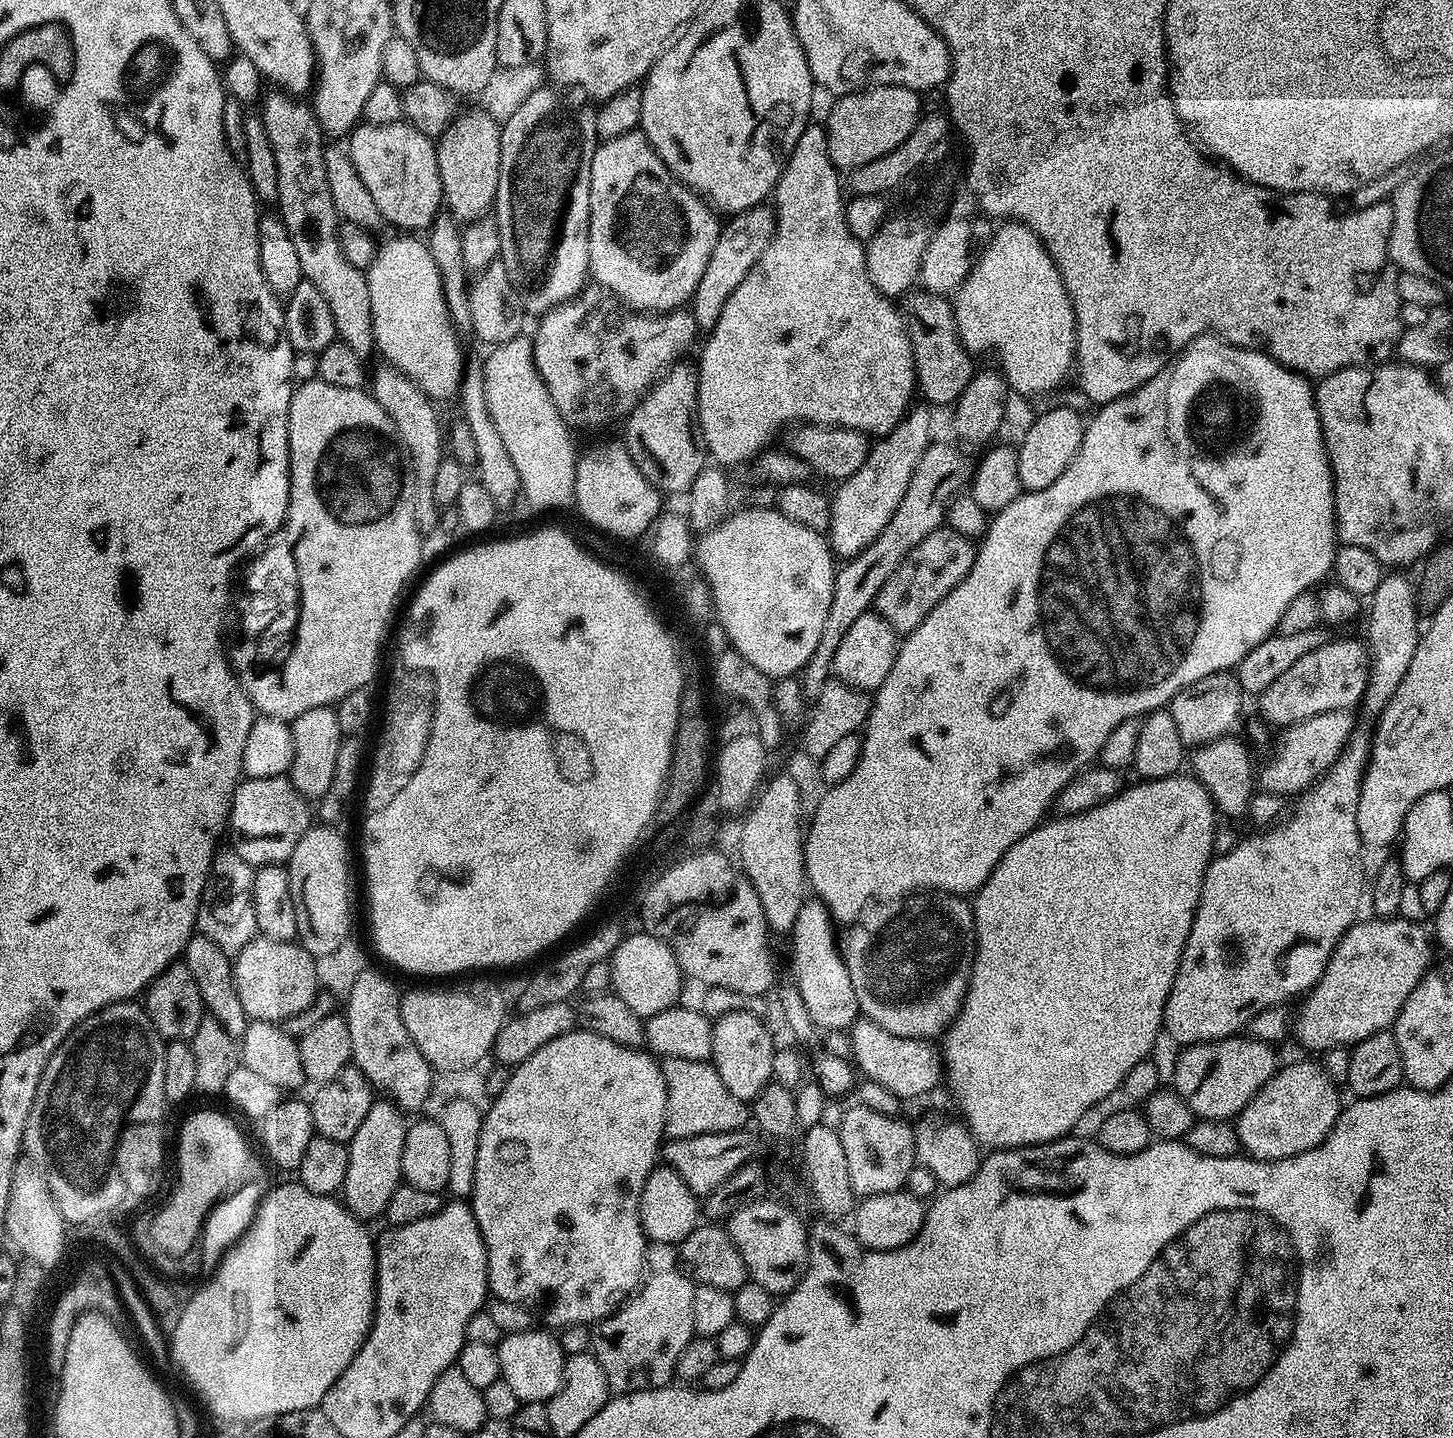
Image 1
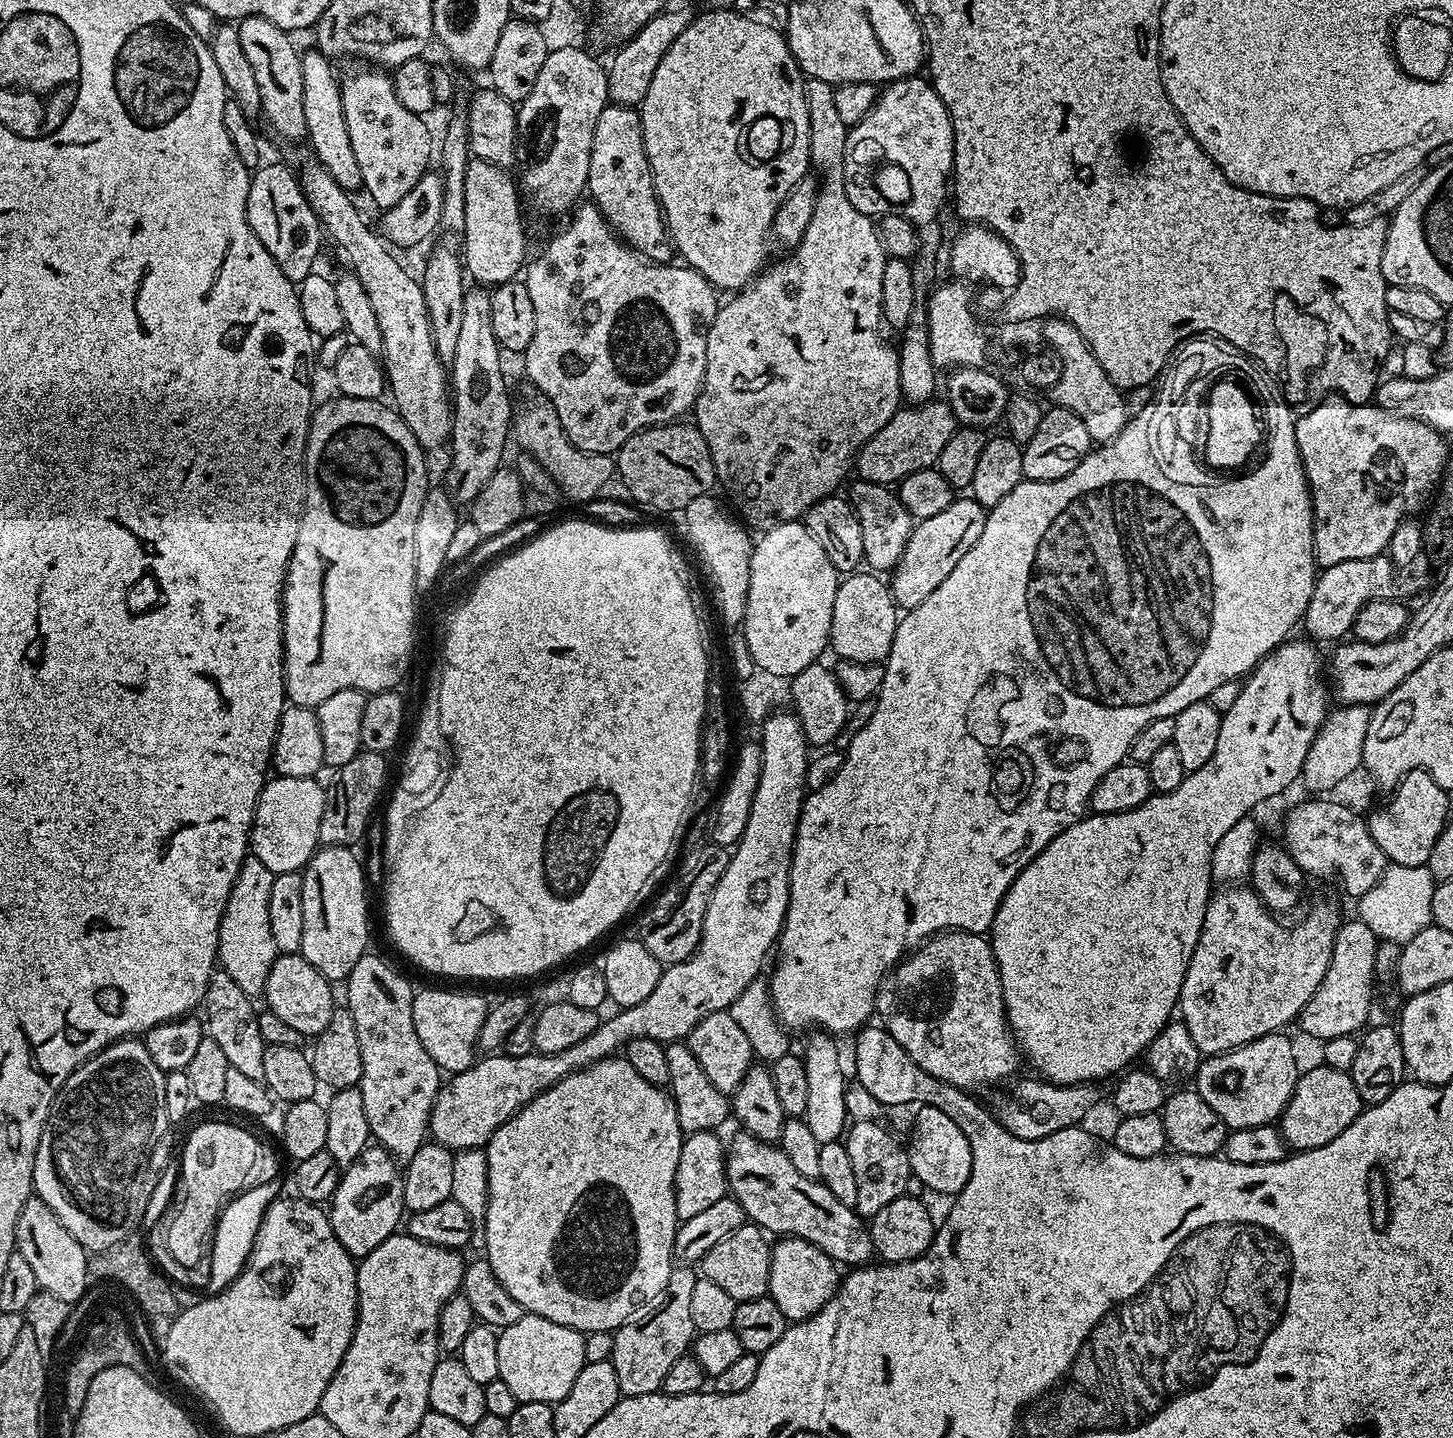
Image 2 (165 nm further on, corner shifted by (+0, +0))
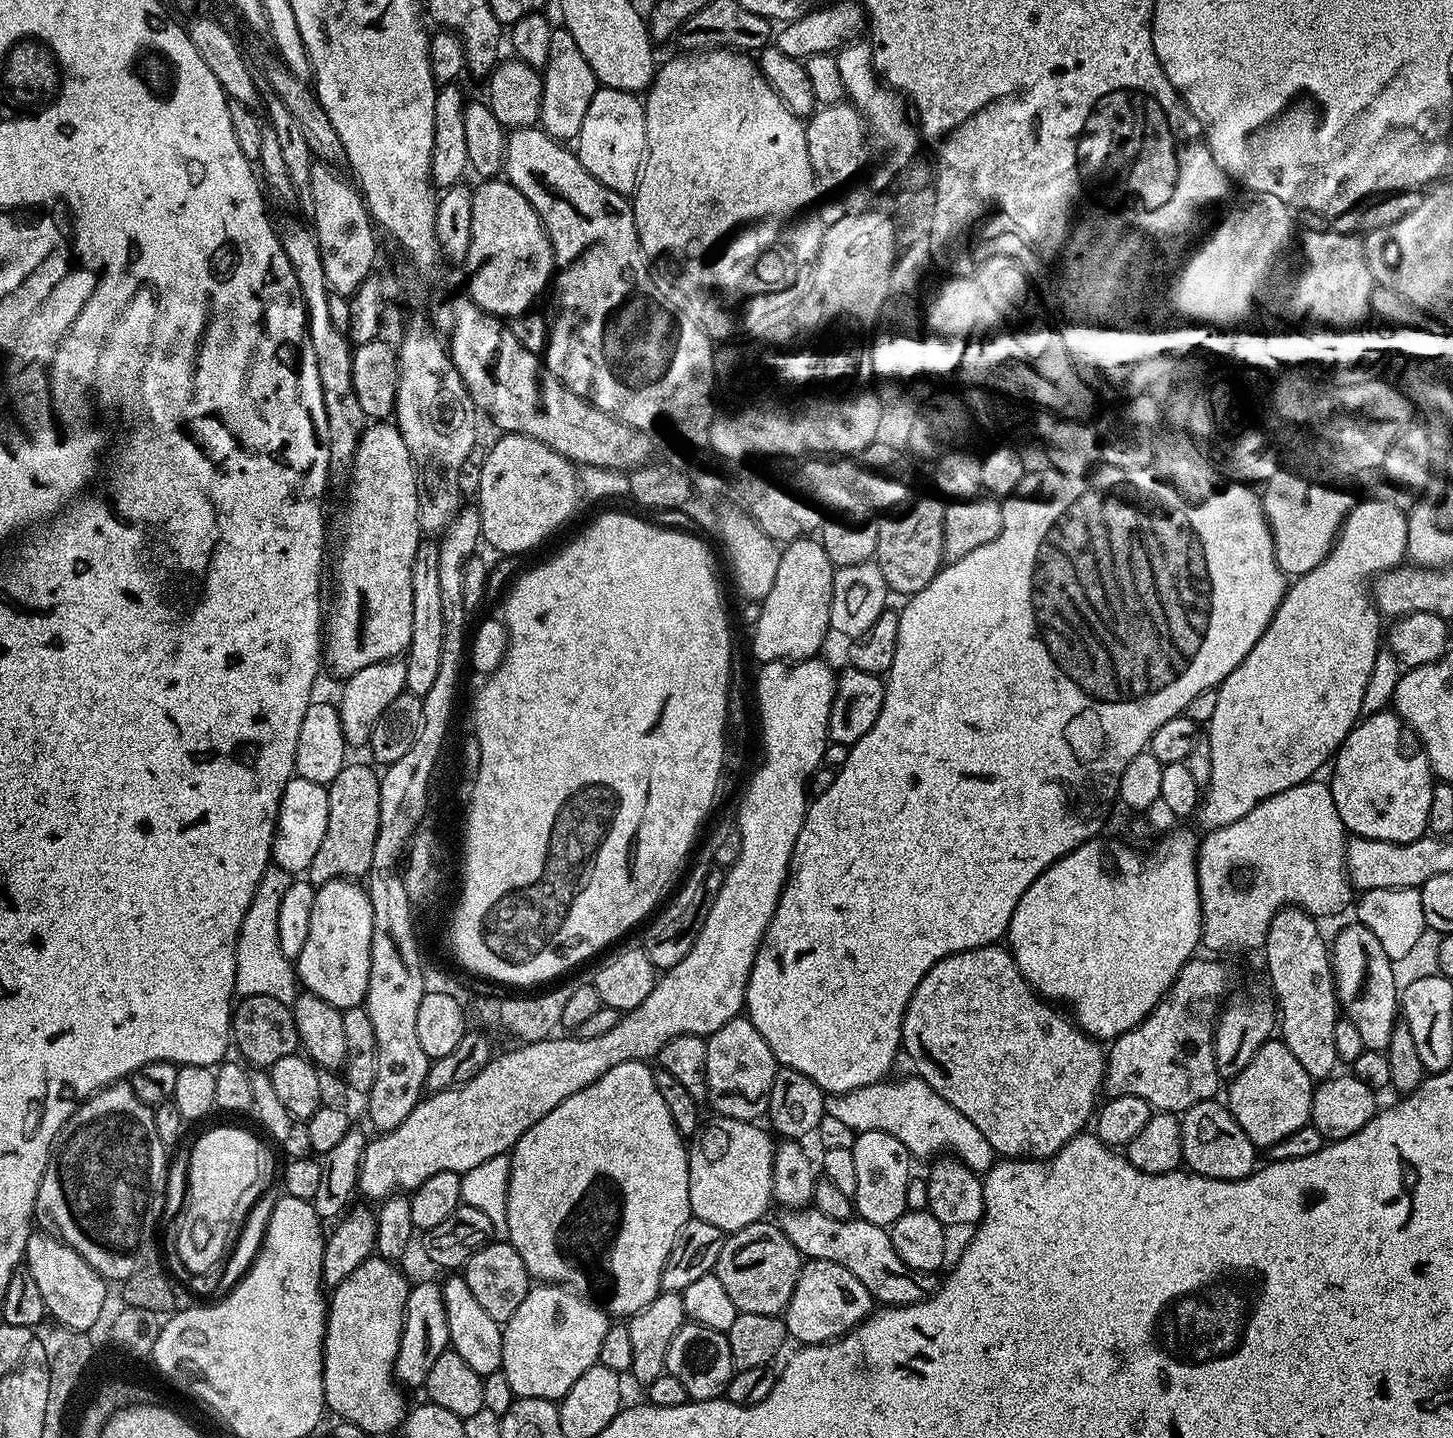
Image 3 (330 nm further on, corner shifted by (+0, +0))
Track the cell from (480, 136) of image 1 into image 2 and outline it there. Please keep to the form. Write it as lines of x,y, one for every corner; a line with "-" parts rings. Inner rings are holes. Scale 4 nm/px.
473,158
466,166
462,261
467,275
471,279
473,276
476,279
473,281
480,286
495,286
517,279
525,263
524,220
520,217
522,198
517,181
508,175
500,165
485,160

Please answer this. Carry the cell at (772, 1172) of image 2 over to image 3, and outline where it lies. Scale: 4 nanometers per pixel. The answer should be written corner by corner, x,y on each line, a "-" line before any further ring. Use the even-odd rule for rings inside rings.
793,1208
780,1212
778,1223
786,1238
794,1242
801,1257
808,1260
825,1260
838,1262
838,1266
846,1266
862,1286
871,1294
873,1301
884,1306
897,1304
917,1304
927,1300
942,1280
939,1275
927,1272
915,1272
907,1268
902,1258
898,1258
898,1250
894,1250
889,1229
883,1224
866,1222
859,1218
839,1220
826,1218
822,1210
813,1208

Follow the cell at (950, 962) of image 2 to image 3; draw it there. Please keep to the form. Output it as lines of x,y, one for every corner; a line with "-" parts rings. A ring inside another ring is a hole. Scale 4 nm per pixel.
999,943
988,944
986,952
955,952
942,958
934,966
930,966
926,978
922,978
922,982
918,982
918,986
906,1006
900,1035
902,1048
906,1056
908,1052
913,1066
916,1067
913,1068
915,1075
919,1076
921,1080
925,1080
934,1090
938,1090
938,1094
942,1094
942,1098
946,1098
946,1102
950,1102
950,1106
962,1110
962,1114
966,1114
966,1118
970,1118
970,1122
974,1122
974,1126
978,1126
978,1130
982,1130
982,1135
986,1137
986,1142
990,1142
997,1157
1014,1160
1046,1160
1058,1150
1062,1150
1062,1146
1066,1146
1066,1142
1070,1142
1070,1138
1081,1135
1087,1129
1084,1128
1087,1124
1089,1127
1102,1096
1106,1052
1101,1041
1081,1032
1071,1019
1063,1020
1052,1009
1055,1007
1049,1001
1041,998
1036,989
1028,983
1028,979
1018,970
1011,951
997,952
999,946

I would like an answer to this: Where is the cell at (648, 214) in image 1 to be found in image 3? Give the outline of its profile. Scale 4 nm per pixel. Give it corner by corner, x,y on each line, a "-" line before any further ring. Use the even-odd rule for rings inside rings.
597,87
594,98
590,98
590,106
586,106
586,118
582,118
582,130
574,141
576,157
610,190
621,194
633,191
634,182
640,179
640,170
644,166
644,153
648,151
646,142
646,114
639,95
614,90
613,88

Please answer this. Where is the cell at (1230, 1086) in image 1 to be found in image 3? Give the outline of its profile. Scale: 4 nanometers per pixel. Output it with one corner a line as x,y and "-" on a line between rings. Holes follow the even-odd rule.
1273,1038
1265,1042
1250,1058
1246,1070
1231,1077
1226,1107
1232,1117
1246,1130
1246,1138
1257,1149
1274,1147
1282,1138
1294,1134
1294,1130
1312,1119
1312,1094
1314,1080
1302,1068
1302,1062
1290,1054
1283,1039

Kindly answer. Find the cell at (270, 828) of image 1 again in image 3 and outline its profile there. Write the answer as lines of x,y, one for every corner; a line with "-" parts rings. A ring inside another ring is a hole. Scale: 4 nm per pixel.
293,775
292,781
280,796
280,813
276,819
276,833
272,839
272,860
282,870
293,874
307,873
322,837
326,835
328,813
328,789
318,782
306,782
306,778

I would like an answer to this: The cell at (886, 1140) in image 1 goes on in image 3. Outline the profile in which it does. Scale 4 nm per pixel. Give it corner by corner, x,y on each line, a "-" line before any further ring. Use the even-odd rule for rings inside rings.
861,1132
851,1141
854,1166
858,1177
858,1190
854,1197
854,1212
866,1222
891,1226
908,1211
906,1206
906,1186
910,1179
908,1163
910,1157
906,1146
885,1132

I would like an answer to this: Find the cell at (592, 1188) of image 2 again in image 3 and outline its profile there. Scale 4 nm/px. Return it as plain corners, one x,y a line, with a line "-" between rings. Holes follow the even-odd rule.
643,1060
622,1062
622,1066
614,1066
614,1070
606,1070
606,1074
602,1074
602,1078
598,1078
598,1082
586,1086
586,1090
578,1090
578,1094
570,1094
570,1098
566,1098
566,1102
558,1102
558,1106
554,1106
554,1110
550,1110
550,1114
546,1114
546,1118
534,1122
534,1126
530,1126
530,1130
526,1130
526,1134
522,1134
522,1138
518,1138
518,1142
511,1150
508,1162
510,1178
508,1179
508,1197
506,1198
507,1243
512,1244
514,1250
518,1250
518,1255
522,1257
522,1262
526,1262
526,1270
529,1277
536,1282
558,1284
565,1288
570,1288
578,1296
591,1298
612,1318
630,1318
638,1310
646,1307
661,1292
660,1279
662,1278
663,1268
667,1264
667,1259
670,1258
671,1248
674,1246
688,1220
693,1219
692,1207
690,1206
690,1186
688,1185
688,1144
685,1137
681,1136
678,1129
676,1129
674,1118
670,1118
670,1110
666,1110
666,1102
662,1102
662,1094
658,1094
655,1071
651,1067
648,1069
648,1067
649,1065

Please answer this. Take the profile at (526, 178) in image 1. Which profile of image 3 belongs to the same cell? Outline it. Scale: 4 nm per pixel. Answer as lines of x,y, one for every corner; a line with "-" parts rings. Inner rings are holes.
563,26
553,27
550,38
550,58
542,70
543,88
541,90
541,108
539,127
561,142
575,141
582,130
582,118
586,118
586,106
590,106
590,98
594,98
598,81
594,70
590,70
590,62
582,58
582,50
578,50
578,42

